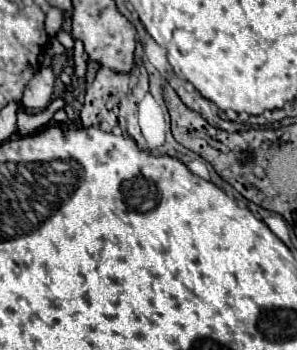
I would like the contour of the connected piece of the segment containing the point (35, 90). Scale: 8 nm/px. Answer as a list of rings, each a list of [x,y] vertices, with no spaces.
[[[51,67],[39,69],[39,73],[31,79],[31,83],[25,89],[23,105],[27,109],[45,109],[53,95],[53,81],[55,81],[55,73]]]

